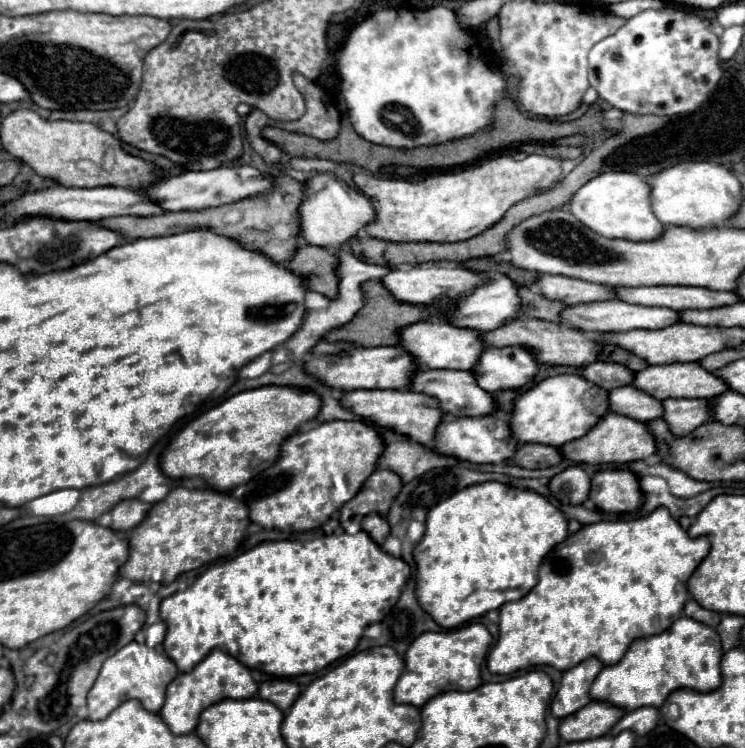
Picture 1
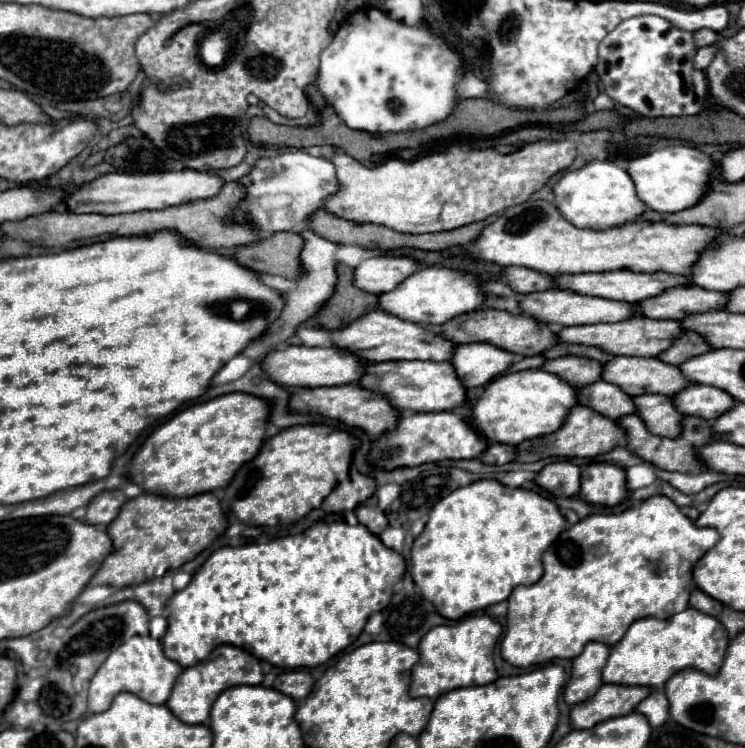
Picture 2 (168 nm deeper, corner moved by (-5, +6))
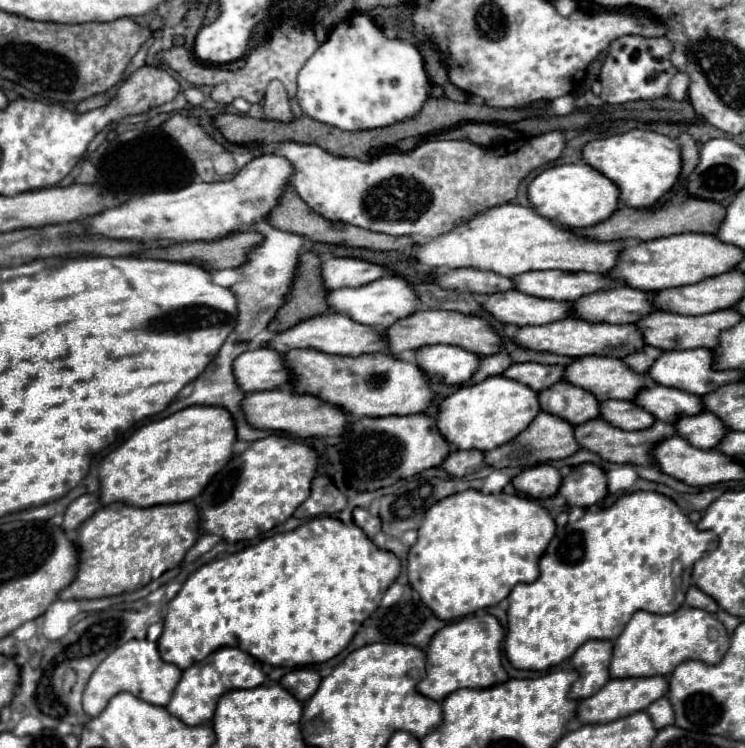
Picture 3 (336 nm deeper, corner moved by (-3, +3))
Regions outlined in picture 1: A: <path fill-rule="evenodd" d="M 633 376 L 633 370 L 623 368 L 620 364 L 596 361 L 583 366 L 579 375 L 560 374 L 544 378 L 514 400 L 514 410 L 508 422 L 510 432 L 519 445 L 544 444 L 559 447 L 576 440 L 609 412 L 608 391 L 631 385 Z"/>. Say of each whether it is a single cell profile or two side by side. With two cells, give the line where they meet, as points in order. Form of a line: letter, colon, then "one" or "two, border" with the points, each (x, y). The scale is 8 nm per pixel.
A: two, border (578, 375), (593, 383), (607, 391)

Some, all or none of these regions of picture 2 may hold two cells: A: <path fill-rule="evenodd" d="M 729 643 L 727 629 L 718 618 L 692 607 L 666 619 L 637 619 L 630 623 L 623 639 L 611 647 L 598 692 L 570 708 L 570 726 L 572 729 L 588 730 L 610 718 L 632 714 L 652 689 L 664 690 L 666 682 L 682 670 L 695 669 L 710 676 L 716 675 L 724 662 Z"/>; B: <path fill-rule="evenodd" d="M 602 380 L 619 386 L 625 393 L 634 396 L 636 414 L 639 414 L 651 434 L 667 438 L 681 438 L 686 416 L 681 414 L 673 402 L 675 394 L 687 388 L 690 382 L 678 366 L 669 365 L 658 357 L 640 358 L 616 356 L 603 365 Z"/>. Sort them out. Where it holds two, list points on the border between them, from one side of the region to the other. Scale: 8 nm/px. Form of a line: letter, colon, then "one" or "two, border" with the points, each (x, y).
A: two, border (602, 683), (640, 685), (652, 688)
B: two, border (634, 397), (643, 393), (660, 393), (671, 397)

